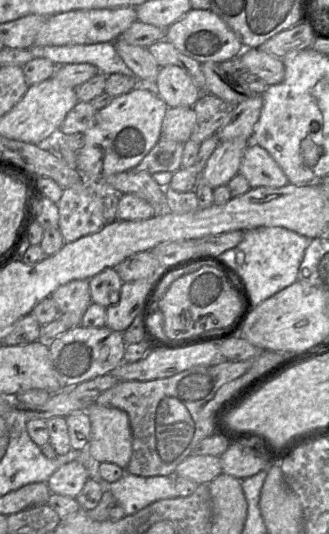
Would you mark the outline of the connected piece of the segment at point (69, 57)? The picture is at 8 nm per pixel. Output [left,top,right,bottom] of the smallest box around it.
[30,42,135,76]

